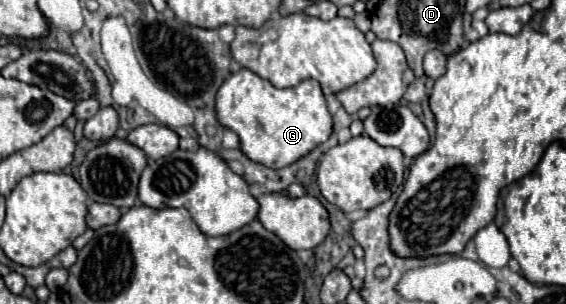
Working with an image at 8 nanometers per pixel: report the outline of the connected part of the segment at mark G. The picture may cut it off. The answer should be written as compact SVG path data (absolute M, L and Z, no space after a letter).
M241 68L231 74L216 93L215 113L219 122L241 140L243 154L267 168L283 168L309 154L331 136L333 124L319 82L303 80L293 88L275 88L269 80Z

